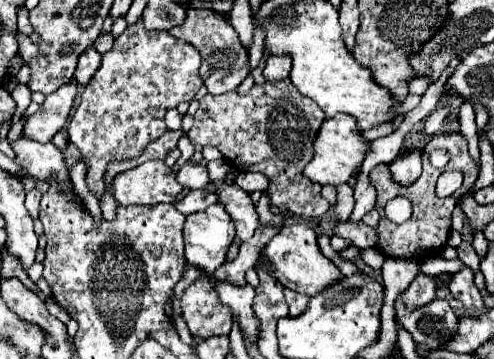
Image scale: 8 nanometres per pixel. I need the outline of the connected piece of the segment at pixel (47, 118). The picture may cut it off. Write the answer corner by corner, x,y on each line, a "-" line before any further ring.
63,85
55,93
47,95
39,111
35,111
27,119
23,127
23,137
33,141
51,141
51,137
59,133
67,123
75,93
77,93
75,85

